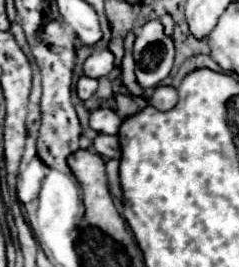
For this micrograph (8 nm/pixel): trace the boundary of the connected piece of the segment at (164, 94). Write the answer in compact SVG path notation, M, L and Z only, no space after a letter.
M159 86L149 98L149 104L161 112L167 112L177 104L177 90L173 86Z

